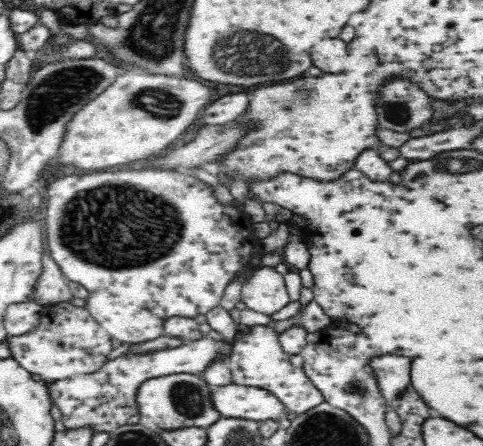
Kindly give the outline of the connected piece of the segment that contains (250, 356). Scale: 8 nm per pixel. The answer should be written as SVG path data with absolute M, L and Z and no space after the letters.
M258 326L249 328L248 333L238 333L233 346L235 350L227 364L236 384L272 391L272 394L288 407L289 413L296 415L303 414L325 401L322 391L316 388L304 369L292 365L278 341L278 334L275 334L270 326Z

